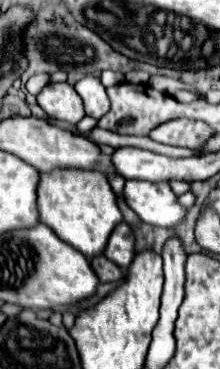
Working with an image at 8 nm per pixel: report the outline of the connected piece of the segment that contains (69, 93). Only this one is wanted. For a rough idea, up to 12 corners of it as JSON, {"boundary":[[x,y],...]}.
{"boundary":[[48,83],[38,105],[58,121],[78,123],[86,113],[68,83]]}

